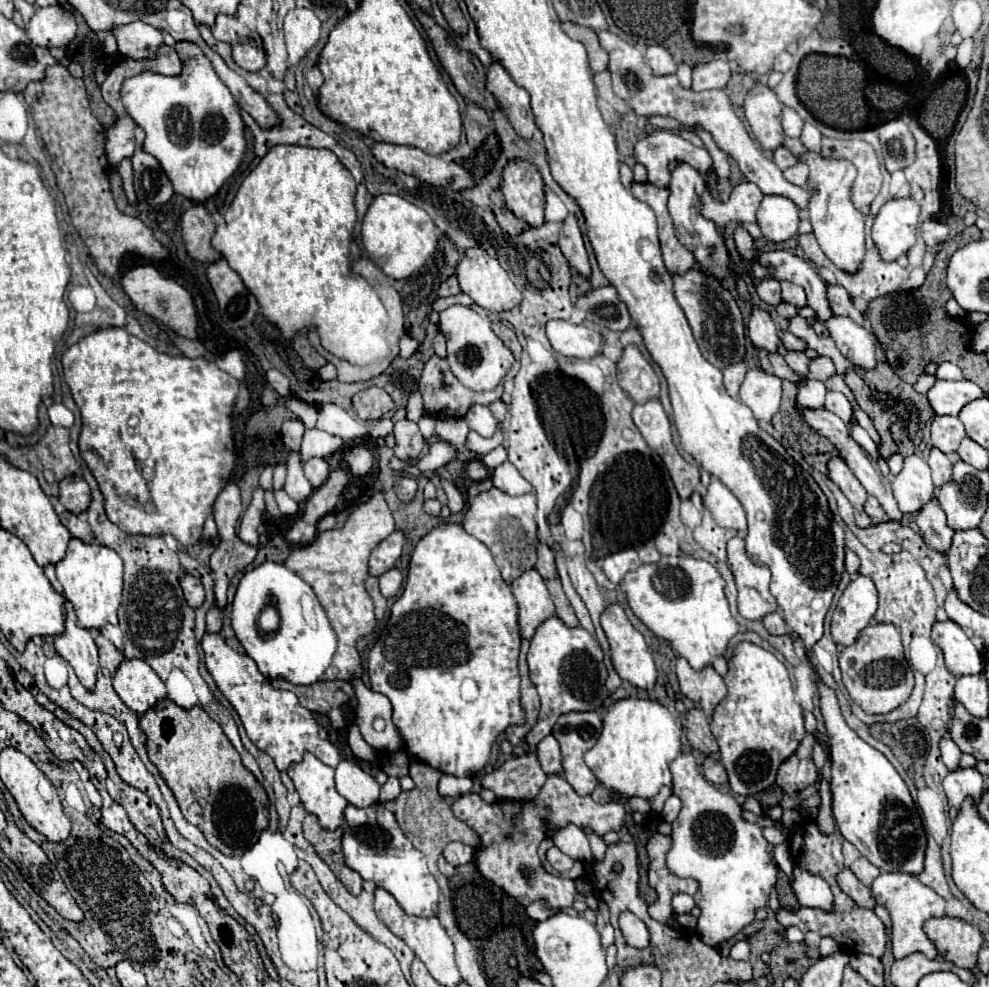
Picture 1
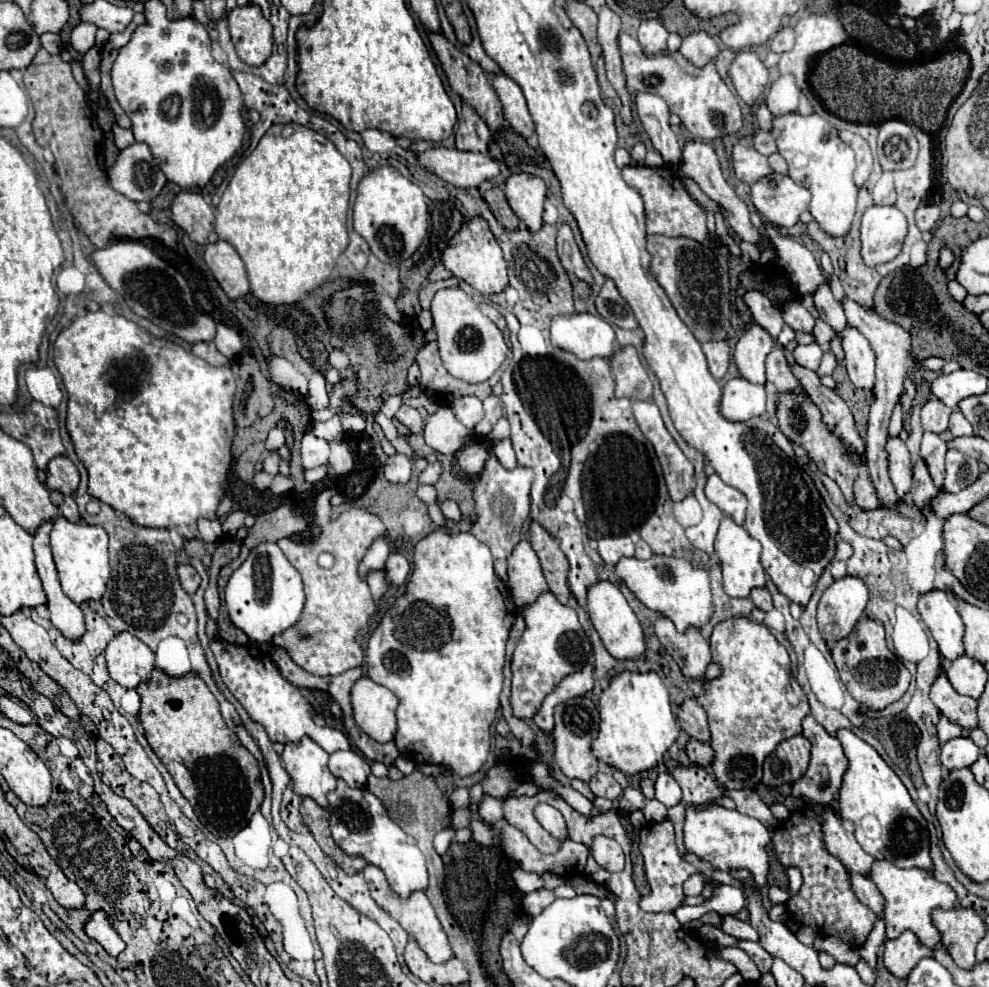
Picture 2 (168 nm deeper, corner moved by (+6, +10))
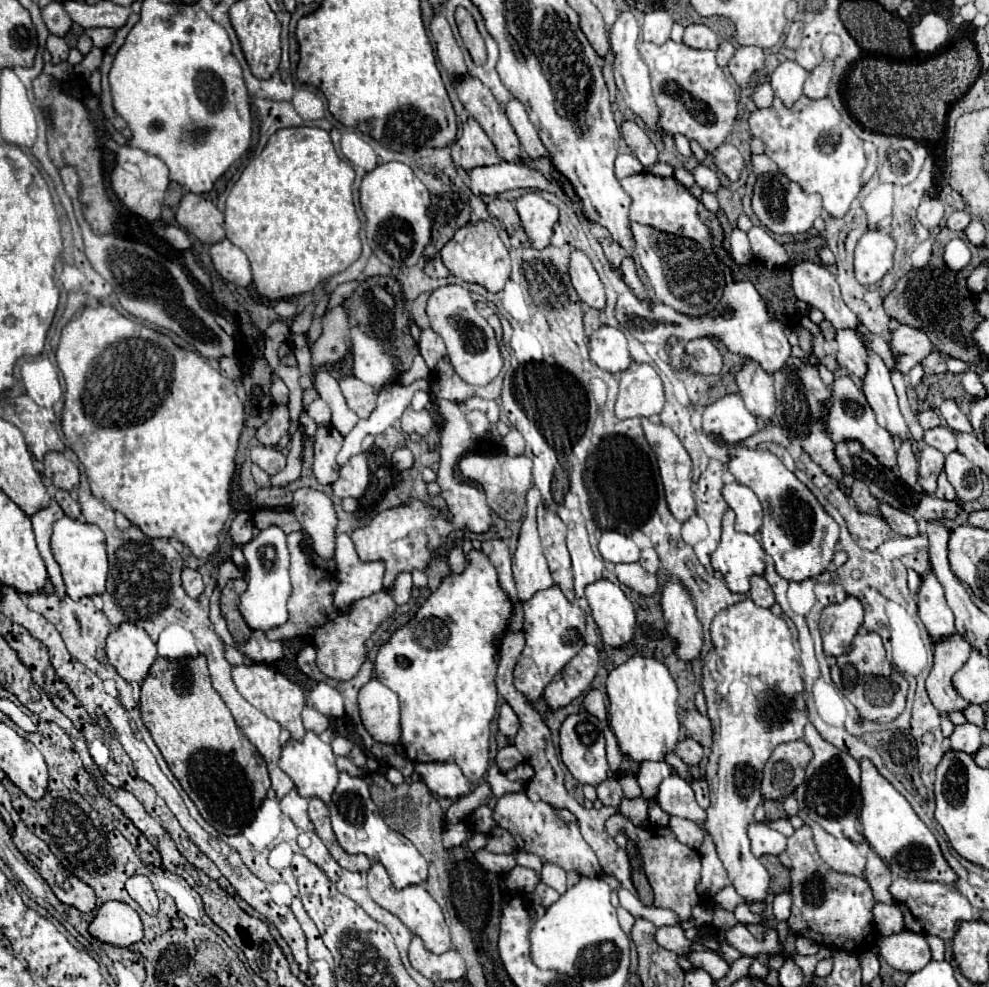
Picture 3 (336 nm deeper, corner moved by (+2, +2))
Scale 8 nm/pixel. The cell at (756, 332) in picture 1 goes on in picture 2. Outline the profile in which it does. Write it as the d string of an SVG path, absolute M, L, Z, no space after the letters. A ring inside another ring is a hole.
M757 323L751 325L745 335L737 341L733 361L737 367L739 377L747 379L749 383L765 385L765 357L775 347L775 339L761 329Z

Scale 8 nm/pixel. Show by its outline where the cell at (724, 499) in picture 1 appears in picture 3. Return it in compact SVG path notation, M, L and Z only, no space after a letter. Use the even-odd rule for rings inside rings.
M727 483L723 487L723 499L737 515L735 529L741 533L755 535L761 527L761 515L763 515L757 495L749 487L743 487L739 483Z

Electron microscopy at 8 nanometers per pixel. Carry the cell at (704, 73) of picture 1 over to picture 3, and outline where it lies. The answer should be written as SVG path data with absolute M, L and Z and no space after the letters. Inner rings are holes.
M689 25L689 27L685 27L683 43L691 49L711 49L711 51L715 51L719 47L721 39L705 25Z

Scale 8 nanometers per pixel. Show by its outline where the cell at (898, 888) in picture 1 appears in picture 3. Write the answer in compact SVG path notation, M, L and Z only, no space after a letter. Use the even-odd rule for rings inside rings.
M893 879L889 887L893 899L897 901L897 907L903 911L905 929L913 933L925 933L941 937L943 941L953 939L955 935L955 923L957 921L971 921L973 909L959 891L955 891L951 885L935 883L935 881L911 881L911 879Z

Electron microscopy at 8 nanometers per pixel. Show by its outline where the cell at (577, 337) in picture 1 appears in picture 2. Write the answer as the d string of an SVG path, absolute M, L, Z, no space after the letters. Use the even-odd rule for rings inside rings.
M573 313L553 319L551 343L577 355L579 359L613 357L615 331L603 317L591 313Z

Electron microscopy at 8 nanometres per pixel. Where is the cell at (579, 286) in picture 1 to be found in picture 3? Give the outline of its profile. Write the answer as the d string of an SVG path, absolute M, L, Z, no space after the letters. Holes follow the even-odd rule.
M587 307L585 309L585 315L583 315L583 323L585 323L585 333L591 335L599 325L601 325L601 319L599 319L599 311L593 309L593 307Z

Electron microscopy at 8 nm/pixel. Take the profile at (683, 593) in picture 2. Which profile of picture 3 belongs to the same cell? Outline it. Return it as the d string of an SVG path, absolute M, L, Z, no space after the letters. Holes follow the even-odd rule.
M639 563L615 565L615 575L623 585L627 585L629 589L633 589L641 595L655 595L659 591L657 575L647 573Z

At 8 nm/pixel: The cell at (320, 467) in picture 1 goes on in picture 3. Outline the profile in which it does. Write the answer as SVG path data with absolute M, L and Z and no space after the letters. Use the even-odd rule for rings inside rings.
M319 427L315 433L315 463L313 473L321 485L331 485L339 473L333 469L335 455L343 445L343 437L335 427Z

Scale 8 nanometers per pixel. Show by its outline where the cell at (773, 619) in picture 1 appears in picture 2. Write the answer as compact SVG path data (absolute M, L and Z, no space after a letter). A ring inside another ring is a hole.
M765 587L761 589L753 589L751 593L751 601L755 603L755 607L759 607L761 611L771 611L773 609L773 601L771 601L771 595Z

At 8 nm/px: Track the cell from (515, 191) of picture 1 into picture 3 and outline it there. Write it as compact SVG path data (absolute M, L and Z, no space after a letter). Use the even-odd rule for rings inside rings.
M527 191L523 197L515 201L515 207L533 247L535 249L547 247L553 235L553 225L559 217L557 207L545 201L537 191Z

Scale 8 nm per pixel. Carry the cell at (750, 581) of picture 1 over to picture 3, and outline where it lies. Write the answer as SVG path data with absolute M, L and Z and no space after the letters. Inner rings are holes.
M727 509L721 543L711 555L711 565L725 577L731 593L749 593L749 579L765 573L765 551L753 535L737 533L733 519L735 513Z

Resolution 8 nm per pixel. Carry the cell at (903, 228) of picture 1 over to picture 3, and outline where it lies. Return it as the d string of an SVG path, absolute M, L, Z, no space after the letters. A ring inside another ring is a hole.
M869 229L861 235L855 249L855 275L863 285L877 283L893 267L895 239L889 231Z

